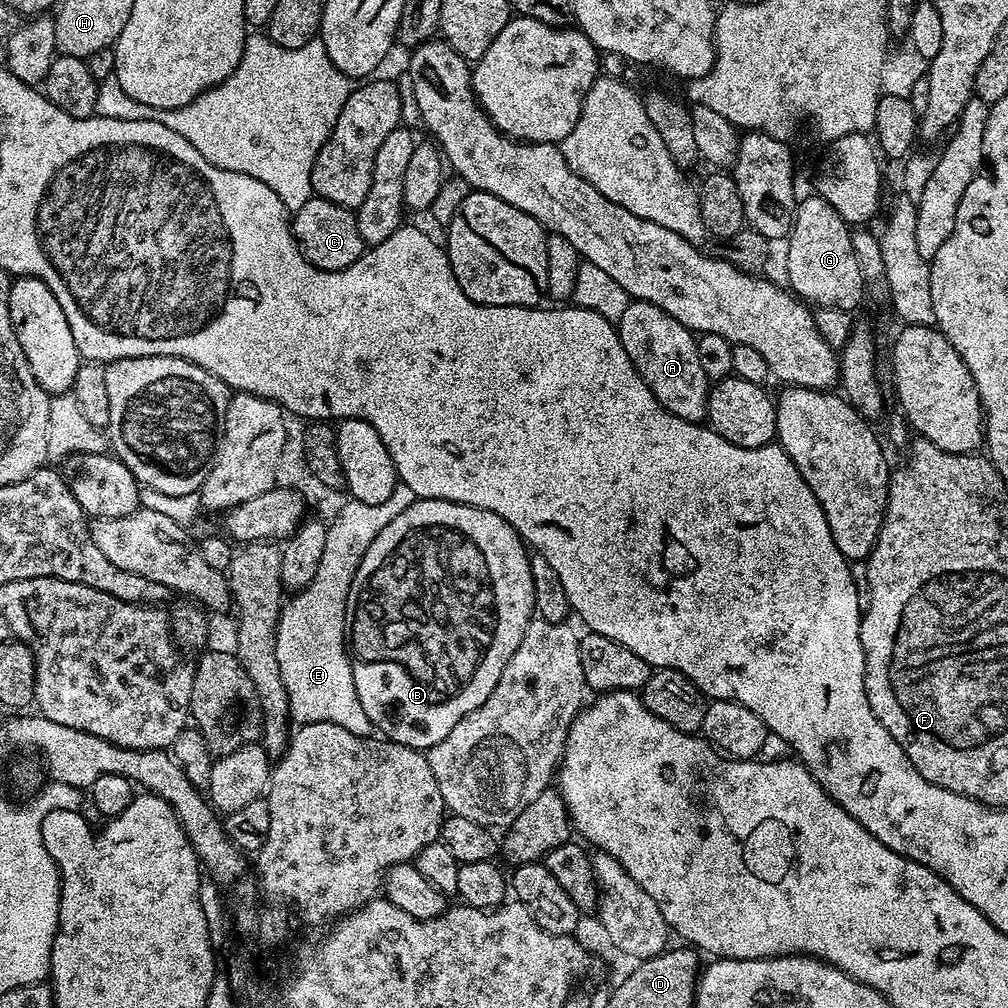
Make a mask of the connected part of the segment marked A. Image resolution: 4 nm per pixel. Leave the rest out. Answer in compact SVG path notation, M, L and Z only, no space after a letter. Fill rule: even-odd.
M632 300L622 313L618 323L620 341L630 354L634 370L650 386L650 394L658 398L665 412L674 414L691 424L701 423L708 414L708 393L710 381L702 374L702 365L698 362L696 336L678 318L658 310L645 300Z

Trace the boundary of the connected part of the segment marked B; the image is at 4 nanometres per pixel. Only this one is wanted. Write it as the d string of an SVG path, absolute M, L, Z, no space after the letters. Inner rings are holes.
M417 498L410 507L402 510L402 514L398 514L398 518L394 518L394 522L390 522L390 526L378 534L378 538L374 538L374 542L370 542L370 550L366 550L346 598L344 627L346 647L352 661L354 690L358 690L358 702L362 702L362 710L366 710L366 718L370 718L373 729L395 744L417 750L427 750L442 742L442 738L446 738L446 734L458 726L462 717L470 714L470 710L478 710L478 706L482 706L482 702L494 694L494 686L498 686L498 678L502 678L506 662L514 658L514 650L518 650L528 623L533 619L534 578L530 574L530 552L511 524L490 510L469 504Z

